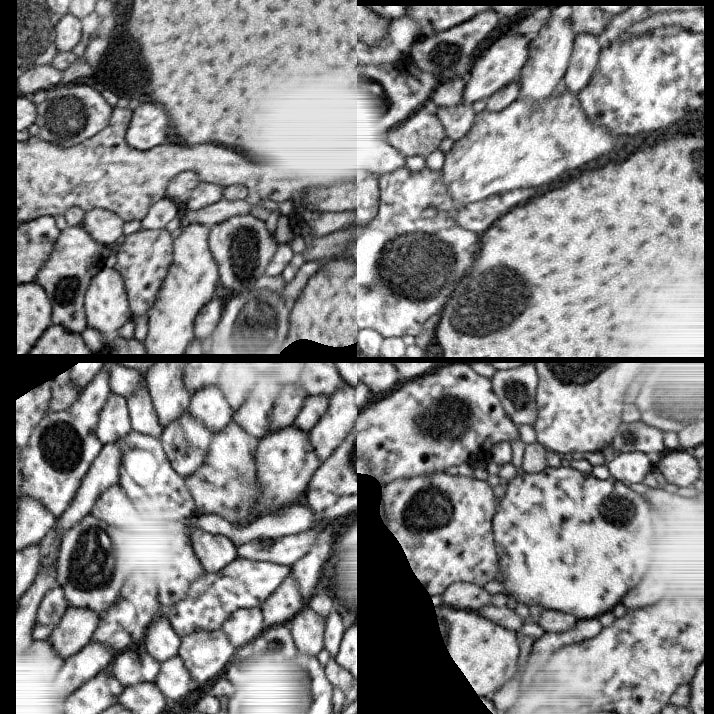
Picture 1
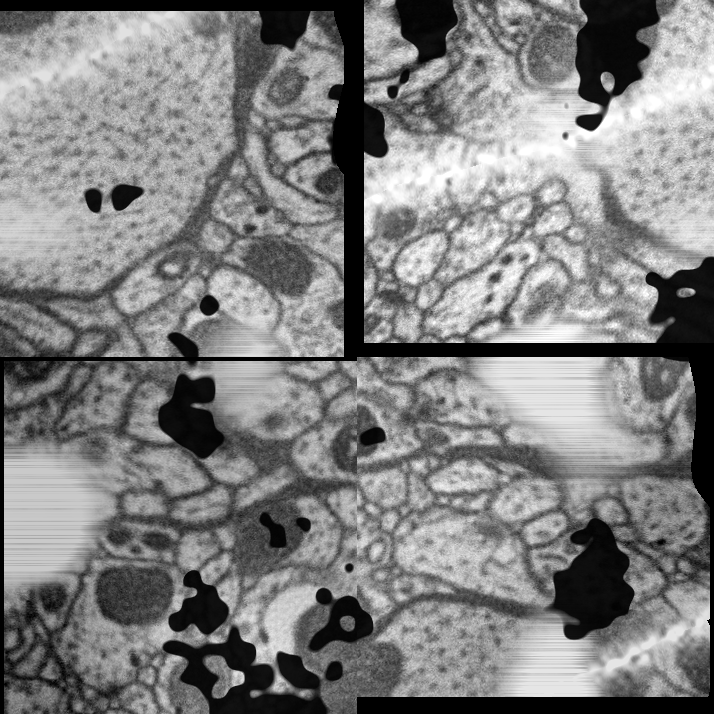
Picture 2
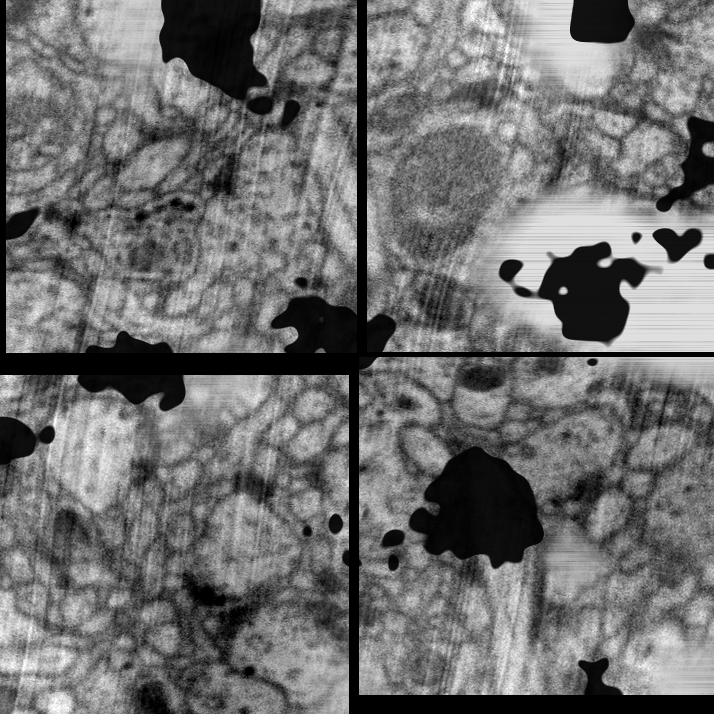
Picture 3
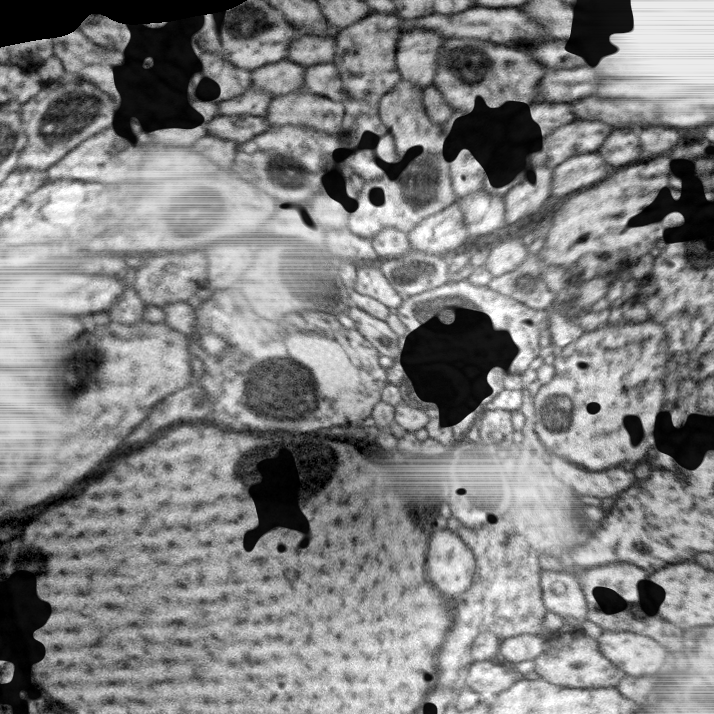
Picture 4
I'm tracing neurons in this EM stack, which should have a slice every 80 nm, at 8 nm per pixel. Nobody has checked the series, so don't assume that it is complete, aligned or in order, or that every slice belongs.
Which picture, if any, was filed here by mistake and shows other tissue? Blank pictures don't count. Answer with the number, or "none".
3

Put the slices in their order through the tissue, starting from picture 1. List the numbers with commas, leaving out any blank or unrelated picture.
1, 2, 4

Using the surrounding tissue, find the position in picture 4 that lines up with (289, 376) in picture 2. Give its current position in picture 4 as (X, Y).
(257, 135)

